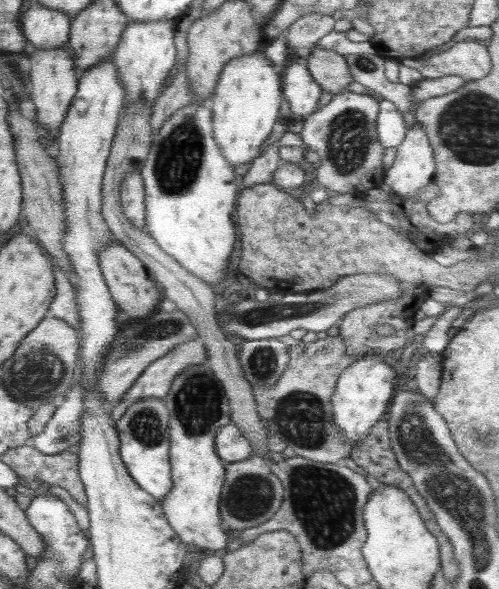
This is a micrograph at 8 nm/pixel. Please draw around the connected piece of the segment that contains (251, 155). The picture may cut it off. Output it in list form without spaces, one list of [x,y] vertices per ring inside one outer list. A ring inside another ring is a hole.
[[[262,51],[230,59],[224,65],[209,103],[214,141],[234,170],[236,167],[243,170],[242,165],[250,164],[260,155],[264,141],[278,121],[283,99],[282,73],[275,71],[273,63]]]

